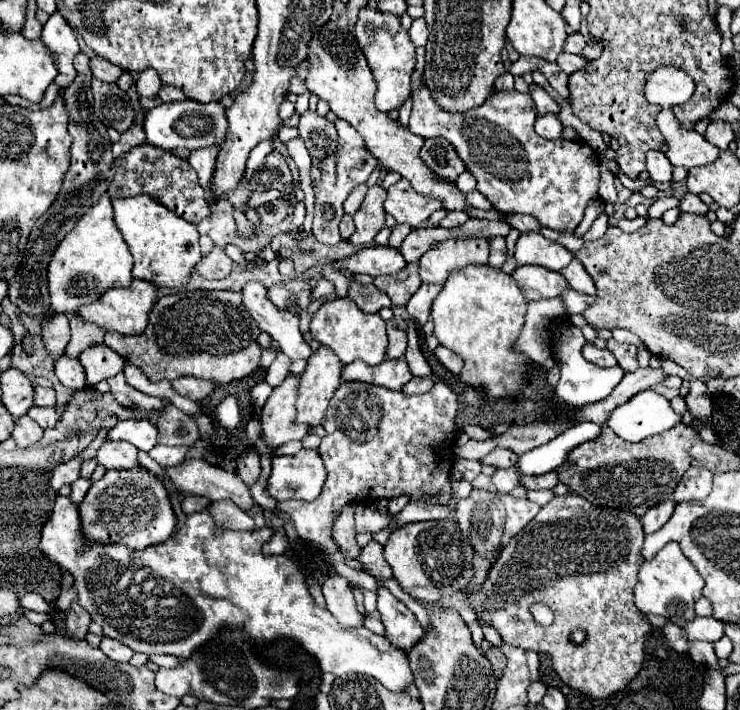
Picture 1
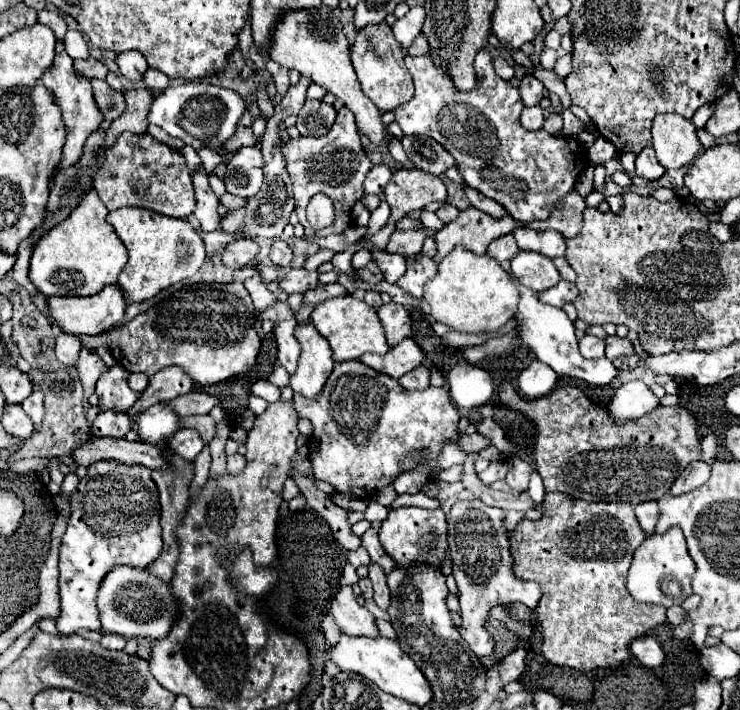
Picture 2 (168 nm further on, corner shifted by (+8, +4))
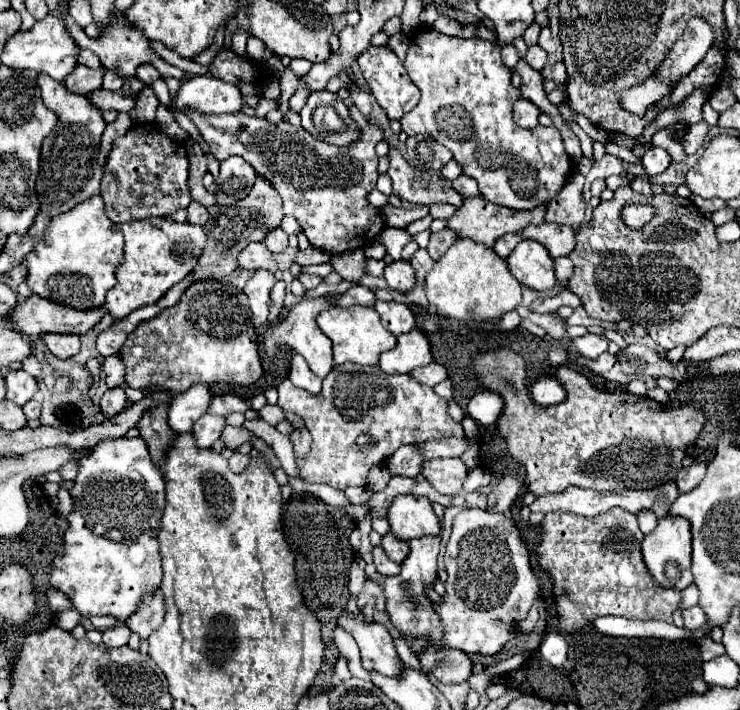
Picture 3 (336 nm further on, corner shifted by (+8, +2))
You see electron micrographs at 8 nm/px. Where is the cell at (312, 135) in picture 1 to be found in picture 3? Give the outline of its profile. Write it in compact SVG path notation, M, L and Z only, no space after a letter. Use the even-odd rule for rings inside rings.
M327 89L311 93L299 115L301 127L319 141L349 145L351 139L355 141L355 137L359 137L359 129L349 117L345 103Z

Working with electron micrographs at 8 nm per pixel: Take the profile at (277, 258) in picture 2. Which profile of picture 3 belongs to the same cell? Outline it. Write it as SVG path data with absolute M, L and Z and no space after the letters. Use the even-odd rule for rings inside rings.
M279 227L279 229L275 229L273 233L269 233L267 237L265 237L265 247L273 253L273 255L277 255L277 253L281 253L281 251L285 251L287 249L287 233Z

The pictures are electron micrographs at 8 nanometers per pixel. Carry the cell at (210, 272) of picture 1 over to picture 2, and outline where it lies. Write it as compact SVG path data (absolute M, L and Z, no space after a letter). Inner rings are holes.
M239 239L225 247L223 263L231 269L241 269L241 267L253 263L257 259L257 253L259 253L259 245L255 241Z

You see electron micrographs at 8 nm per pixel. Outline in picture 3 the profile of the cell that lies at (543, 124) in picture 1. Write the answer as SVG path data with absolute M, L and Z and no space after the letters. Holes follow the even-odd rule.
M519 99L515 103L515 109L513 109L513 119L519 127L525 127L525 129L533 129L539 125L539 115L541 111L527 99Z

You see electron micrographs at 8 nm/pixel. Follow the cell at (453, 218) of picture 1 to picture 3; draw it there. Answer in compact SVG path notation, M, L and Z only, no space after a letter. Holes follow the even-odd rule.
M431 205L429 207L431 209L431 217L433 219L449 219L451 215L455 215L455 207L451 207L451 205Z

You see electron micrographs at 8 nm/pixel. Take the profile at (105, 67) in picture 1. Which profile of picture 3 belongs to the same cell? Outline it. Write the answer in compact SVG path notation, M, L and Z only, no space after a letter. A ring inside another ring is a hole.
M77 65L73 69L73 73L69 73L65 77L65 85L71 93L91 93L93 89L99 89L101 87L101 81L103 81L103 75L105 75L105 69L99 67L99 69L89 69L85 65Z

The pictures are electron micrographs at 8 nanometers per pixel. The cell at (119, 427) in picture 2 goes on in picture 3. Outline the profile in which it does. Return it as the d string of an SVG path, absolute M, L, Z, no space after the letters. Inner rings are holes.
M121 387L109 389L103 397L101 397L101 413L105 419L111 419L115 415L119 415L123 409L127 407L127 397L123 393Z

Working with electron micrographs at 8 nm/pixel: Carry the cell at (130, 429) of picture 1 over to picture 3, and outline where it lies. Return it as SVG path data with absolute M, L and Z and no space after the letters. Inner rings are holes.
M191 385L191 389L177 393L167 409L167 423L175 433L189 433L191 425L205 415L211 401L211 391L207 385Z

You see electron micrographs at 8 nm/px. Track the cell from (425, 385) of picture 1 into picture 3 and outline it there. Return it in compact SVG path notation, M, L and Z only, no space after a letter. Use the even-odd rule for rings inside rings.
M429 363L429 365L425 365L425 367L415 369L415 371L411 373L411 377L413 377L417 383L421 383L421 385L433 387L435 383L441 383L441 381L447 379L447 371L445 371L445 367L439 365L439 363Z

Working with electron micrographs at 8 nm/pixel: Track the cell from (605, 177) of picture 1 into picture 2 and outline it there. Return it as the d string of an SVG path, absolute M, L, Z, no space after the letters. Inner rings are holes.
M601 135L597 137L595 145L591 145L591 147L587 149L587 153L589 153L589 159L591 159L593 165L605 163L605 161L613 159L615 155L619 155L619 151L615 149L615 145L611 145L611 141L607 141L607 139L601 137Z

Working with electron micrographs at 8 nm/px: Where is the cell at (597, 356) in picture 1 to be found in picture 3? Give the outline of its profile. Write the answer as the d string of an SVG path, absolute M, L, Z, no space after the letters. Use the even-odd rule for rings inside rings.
M583 335L583 337L575 337L573 339L573 347L585 355L587 359L597 359L601 353L607 351L607 337L605 335Z

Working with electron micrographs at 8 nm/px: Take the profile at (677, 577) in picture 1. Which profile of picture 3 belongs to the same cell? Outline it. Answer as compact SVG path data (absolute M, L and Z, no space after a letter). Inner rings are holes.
M663 517L653 533L645 535L643 543L643 561L647 565L649 575L653 581L663 589L677 589L683 591L693 583L691 575L691 531L683 517Z

